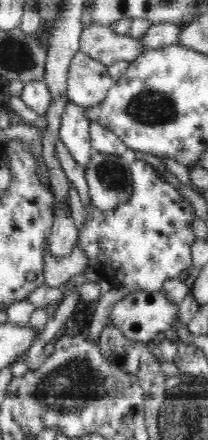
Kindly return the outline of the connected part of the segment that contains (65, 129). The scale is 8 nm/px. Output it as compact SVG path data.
M69 101L63 109L60 123L60 140L83 170L89 165L94 151L89 135L90 121L86 116L86 109L87 107Z

